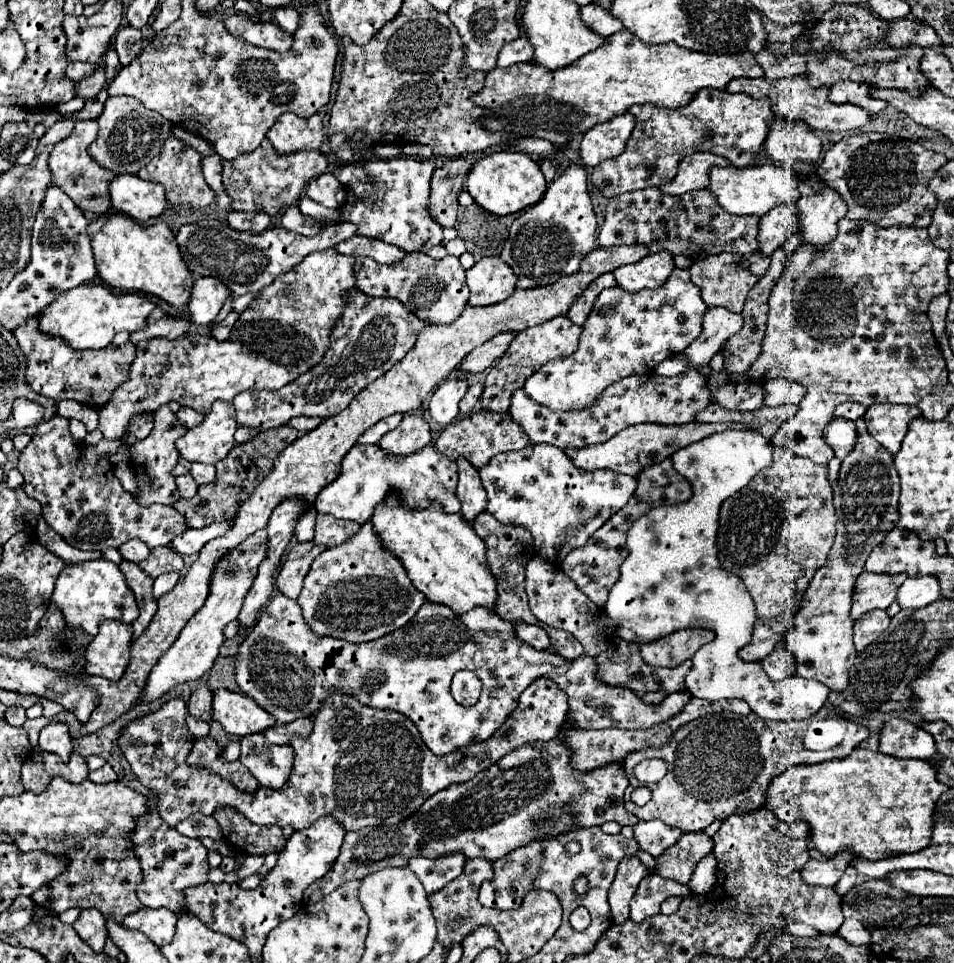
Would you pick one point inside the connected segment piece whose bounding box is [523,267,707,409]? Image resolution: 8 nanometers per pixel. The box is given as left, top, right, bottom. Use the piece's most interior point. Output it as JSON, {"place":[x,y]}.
{"place":[626,334]}

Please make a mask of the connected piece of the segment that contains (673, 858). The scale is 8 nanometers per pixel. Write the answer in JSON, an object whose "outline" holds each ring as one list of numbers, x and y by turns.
{"outline":[[705,831,683,833,673,847,669,847,663,855,657,857,657,873,677,883,689,883,697,863,709,853,713,853,713,847,715,843]]}

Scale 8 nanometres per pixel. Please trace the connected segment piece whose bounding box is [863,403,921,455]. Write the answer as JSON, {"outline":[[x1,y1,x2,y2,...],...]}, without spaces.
{"outline":[[871,405,865,411,863,419,867,423,869,433,889,451,897,453,903,437,907,435,907,425,913,417,919,417,921,411,911,405]]}

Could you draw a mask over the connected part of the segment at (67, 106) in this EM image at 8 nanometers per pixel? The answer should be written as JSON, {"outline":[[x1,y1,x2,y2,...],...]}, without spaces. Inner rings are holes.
{"outline":[[76,96,72,100,61,103,56,107,56,112,59,114,75,113,84,107,85,99]]}

